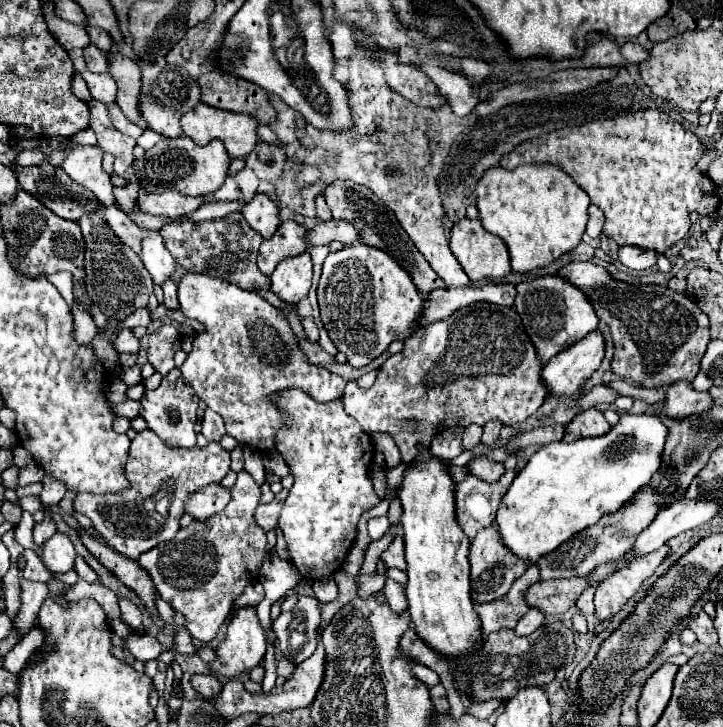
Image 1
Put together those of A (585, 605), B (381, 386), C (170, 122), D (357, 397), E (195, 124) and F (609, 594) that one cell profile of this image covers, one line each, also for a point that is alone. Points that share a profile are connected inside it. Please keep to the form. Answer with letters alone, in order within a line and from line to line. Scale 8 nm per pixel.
A
B D
C
E
F

